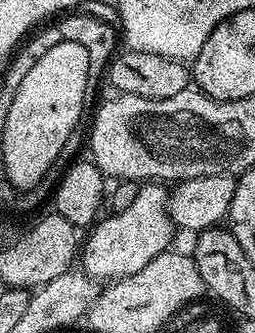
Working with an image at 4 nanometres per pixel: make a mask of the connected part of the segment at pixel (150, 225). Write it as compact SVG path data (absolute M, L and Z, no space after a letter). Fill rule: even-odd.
M142 184L131 207L118 213L110 212L108 216L102 216L88 230L89 238L86 241L84 238L79 249L80 268L98 283L135 275L135 271L147 267L155 255L166 252L172 246L169 244L173 241L175 226L169 218L169 193L164 184Z

